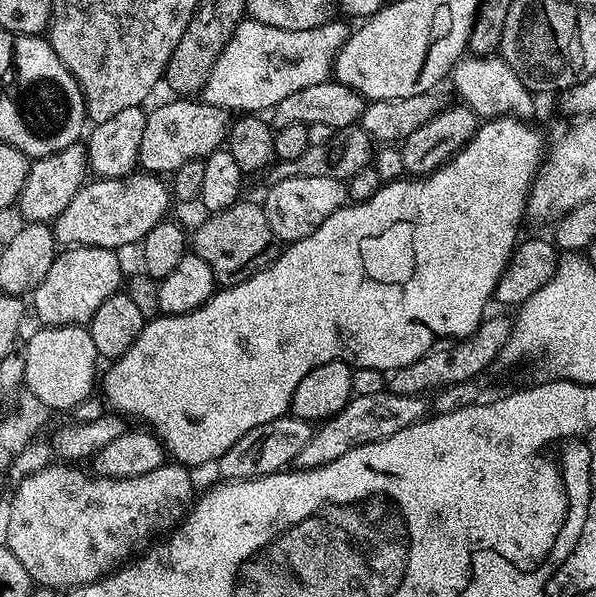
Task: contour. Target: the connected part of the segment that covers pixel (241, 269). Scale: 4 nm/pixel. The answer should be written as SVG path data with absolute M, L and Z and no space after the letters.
M248 198L240 199L239 203L229 206L220 212L212 212L199 224L195 236L190 237L189 244L194 255L200 256L213 270L216 285L230 286L245 282L262 268L274 262L281 251L281 242L273 234L269 226L269 218L265 218L262 203L255 204Z

